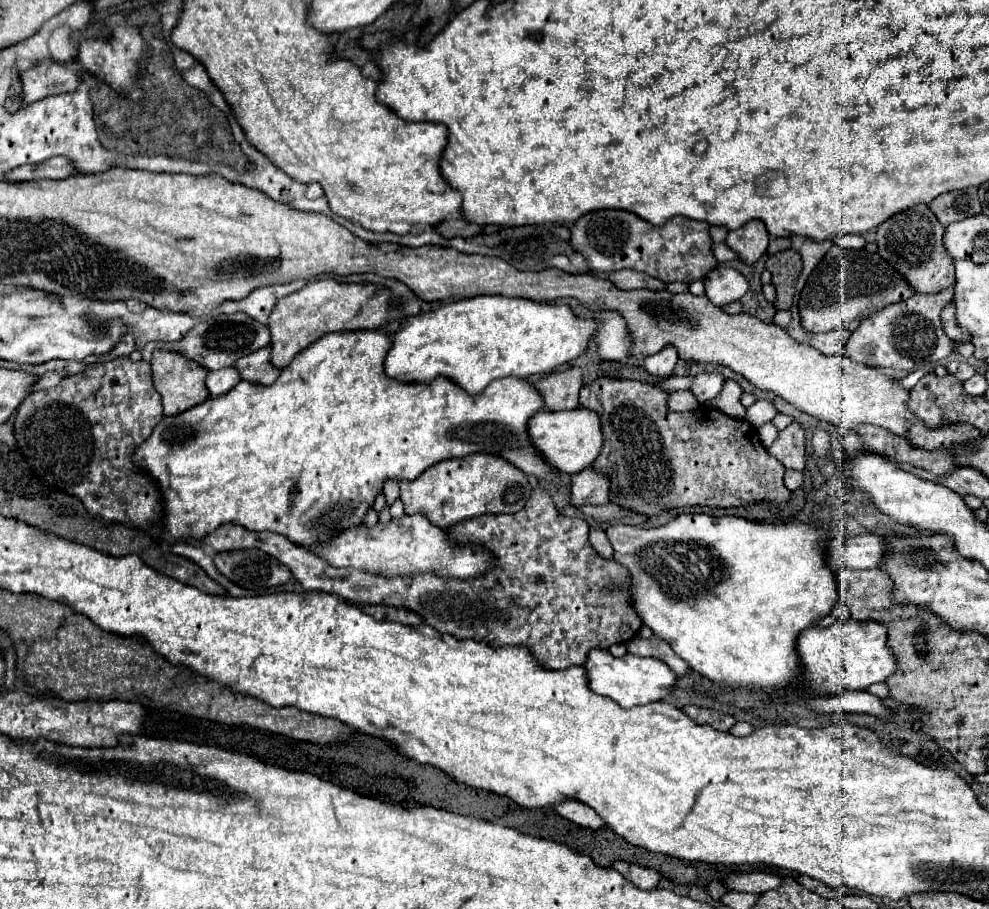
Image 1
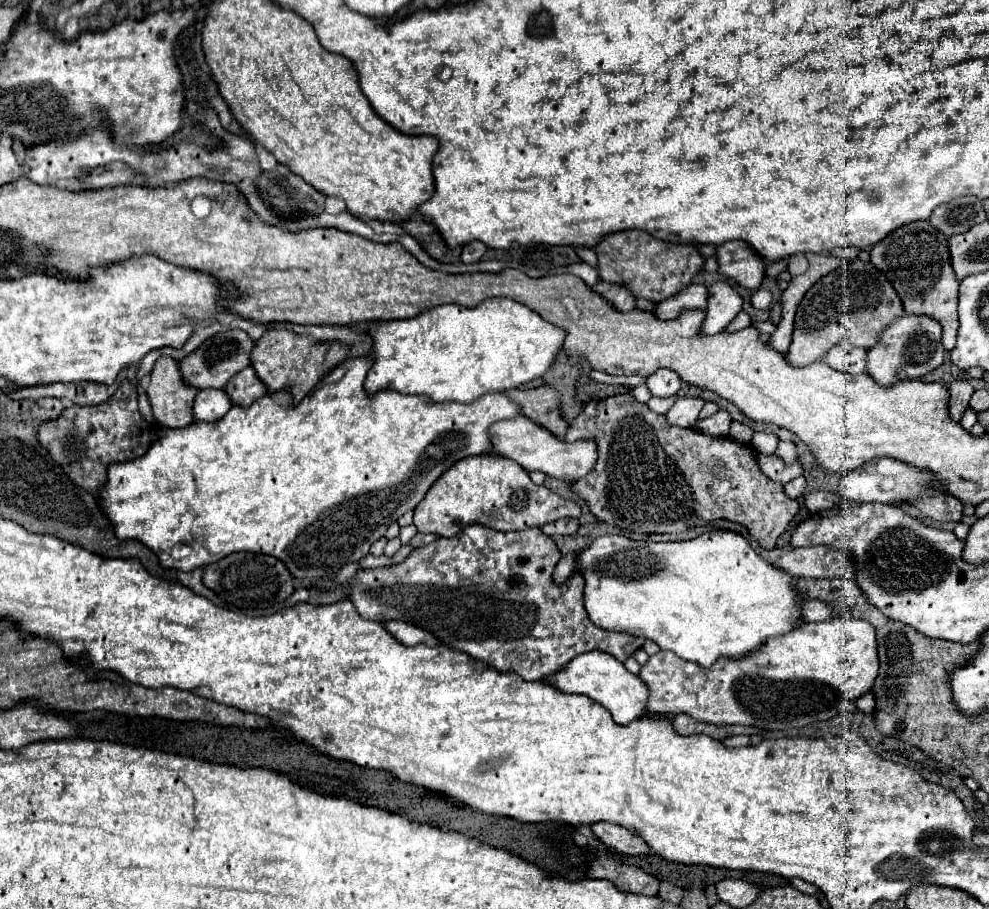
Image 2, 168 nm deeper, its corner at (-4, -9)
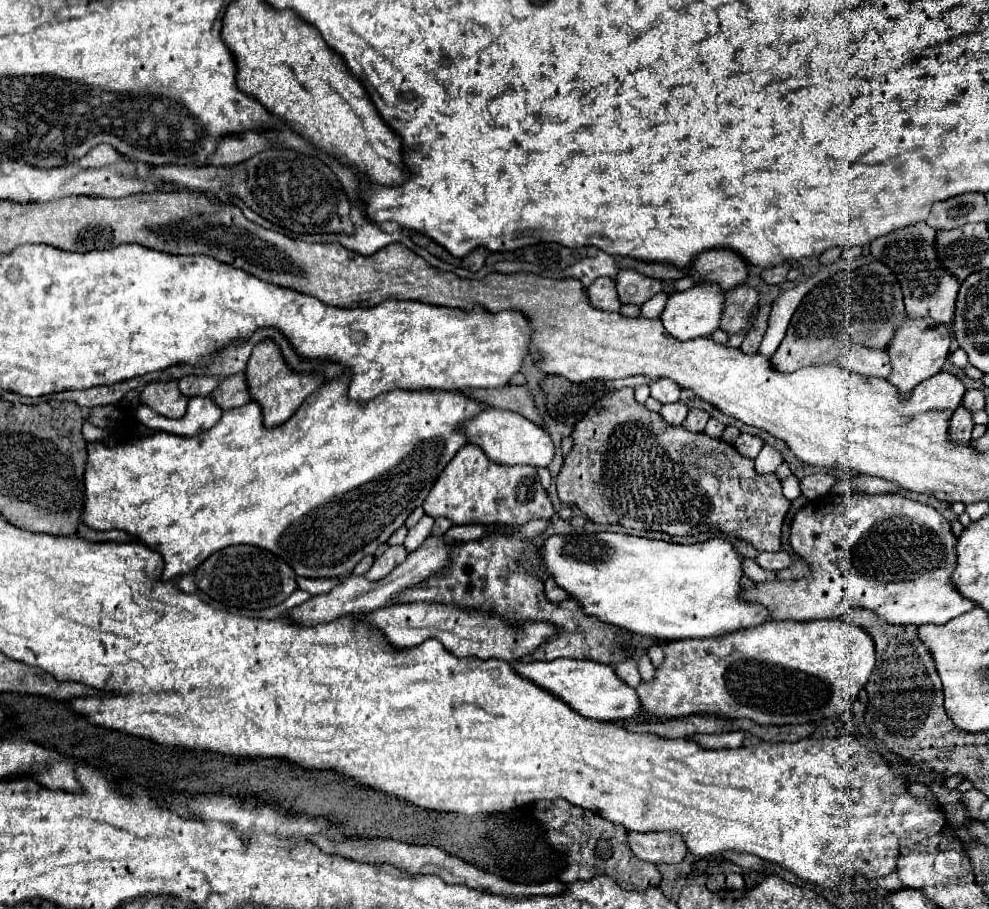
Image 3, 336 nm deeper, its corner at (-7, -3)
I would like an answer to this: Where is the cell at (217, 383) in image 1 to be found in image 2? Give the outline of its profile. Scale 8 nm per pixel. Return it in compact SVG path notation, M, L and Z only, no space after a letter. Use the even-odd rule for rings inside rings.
M224 389L200 391L194 401L196 421L216 421L224 417L230 407L232 403L228 403L228 395L224 395Z

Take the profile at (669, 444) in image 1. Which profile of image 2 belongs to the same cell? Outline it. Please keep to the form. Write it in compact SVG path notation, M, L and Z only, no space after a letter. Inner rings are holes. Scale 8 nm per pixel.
M630 393L586 403L582 413L572 419L566 435L568 441L580 437L596 439L598 461L594 471L572 483L572 489L588 501L590 511L604 523L636 533L680 533L712 519L728 519L748 527L764 549L772 549L798 513L798 503L784 495L784 487L760 471L750 445L730 437L710 437L694 427L674 427L664 415L650 411L646 403L636 401Z

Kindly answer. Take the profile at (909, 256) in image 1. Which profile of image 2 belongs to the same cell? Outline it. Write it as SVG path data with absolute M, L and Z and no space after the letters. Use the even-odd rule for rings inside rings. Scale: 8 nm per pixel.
M912 221L908 225L898 227L894 233L884 237L880 243L876 243L870 251L872 265L876 265L884 275L892 281L894 289L898 291L904 311L906 313L924 313L932 315L942 325L942 343L948 351L952 351L956 343L956 331L958 331L958 287L960 281L956 279L952 267L950 267L950 255L948 255L948 241L946 237L936 231L928 221Z

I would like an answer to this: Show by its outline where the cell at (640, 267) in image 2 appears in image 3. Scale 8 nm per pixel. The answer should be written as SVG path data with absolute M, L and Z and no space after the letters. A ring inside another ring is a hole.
M621 271L617 275L617 293L621 303L631 303L631 305L643 305L649 301L653 295L663 291L663 285L659 279L645 277L637 271Z

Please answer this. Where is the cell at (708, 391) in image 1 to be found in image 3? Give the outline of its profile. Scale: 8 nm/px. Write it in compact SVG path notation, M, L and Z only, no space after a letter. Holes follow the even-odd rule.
M671 403L671 405L663 405L659 415L669 423L669 425L681 425L687 417L687 407L683 403Z

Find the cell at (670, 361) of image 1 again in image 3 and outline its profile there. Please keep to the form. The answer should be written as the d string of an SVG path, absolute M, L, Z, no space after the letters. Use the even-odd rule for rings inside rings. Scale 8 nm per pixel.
M659 379L651 383L651 397L657 399L661 405L679 401L679 385L671 383L669 379Z

